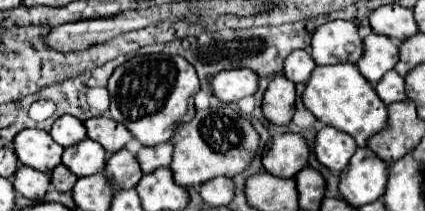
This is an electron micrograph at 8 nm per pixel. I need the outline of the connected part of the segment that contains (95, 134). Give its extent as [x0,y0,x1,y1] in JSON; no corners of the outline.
[84,117,134,155]

